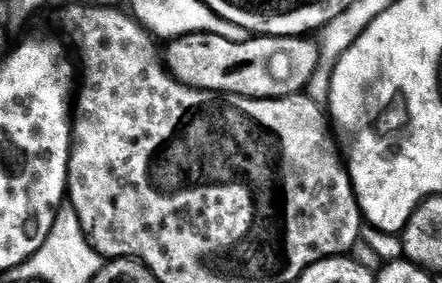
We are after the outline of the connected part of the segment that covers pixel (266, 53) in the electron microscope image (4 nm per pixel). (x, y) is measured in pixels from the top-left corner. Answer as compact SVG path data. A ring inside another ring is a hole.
M184 34L180 38L173 39L174 59L171 60L169 69L175 80L197 90L211 90L217 94L239 94L249 98L287 98L290 94L303 93L310 85L310 77L319 67L320 48L312 40L308 36L296 38L247 36L242 42L237 42L224 40L224 36L215 34Z

